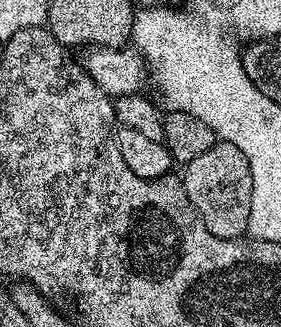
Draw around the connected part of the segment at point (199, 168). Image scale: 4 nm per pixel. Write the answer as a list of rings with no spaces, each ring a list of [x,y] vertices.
[[[218,140],[211,146],[211,150],[206,150],[204,154],[199,154],[199,158],[191,158],[189,164],[184,165],[183,183],[187,190],[187,198],[191,206],[203,218],[207,230],[224,240],[236,240],[244,237],[249,231],[249,219],[251,218],[251,166],[247,158],[243,158],[243,150],[226,140]]]

